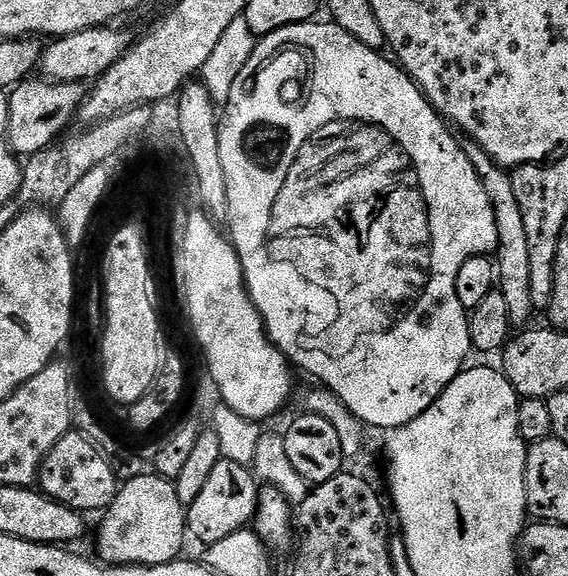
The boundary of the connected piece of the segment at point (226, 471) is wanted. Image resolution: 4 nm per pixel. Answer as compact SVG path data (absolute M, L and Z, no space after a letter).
M222 459L213 468L209 481L205 481L205 489L201 489L197 501L193 501L193 505L186 508L190 538L195 538L202 545L210 545L229 537L229 533L244 530L255 518L255 510L259 508L260 490L260 484L250 466Z

